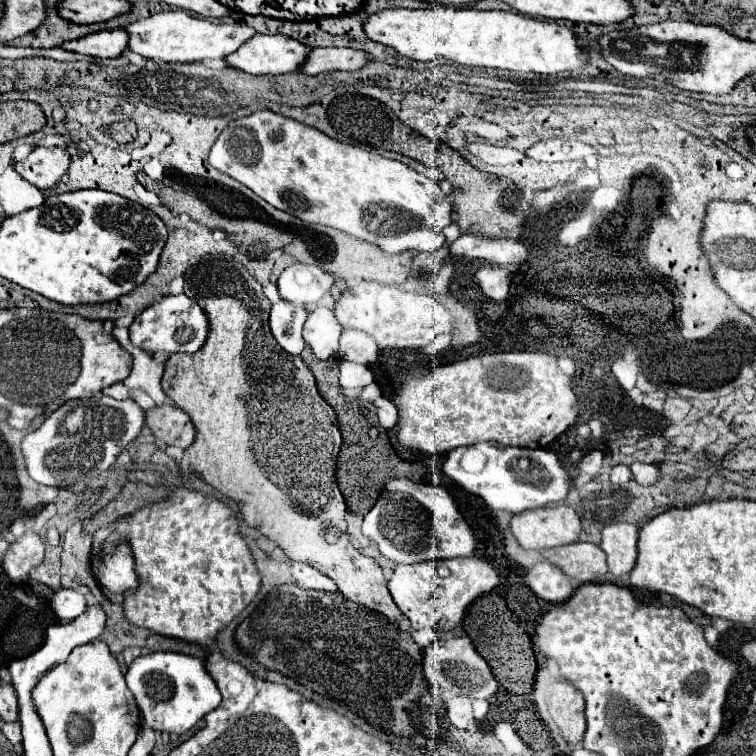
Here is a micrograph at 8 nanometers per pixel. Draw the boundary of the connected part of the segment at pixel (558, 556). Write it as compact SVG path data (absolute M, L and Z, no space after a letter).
M575 542L553 550L543 550L541 554L581 584L601 582L603 574L609 572L605 552L601 546L591 542Z

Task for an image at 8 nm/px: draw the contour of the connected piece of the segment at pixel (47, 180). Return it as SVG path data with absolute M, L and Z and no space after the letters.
M35 146L25 160L15 162L17 174L25 178L29 184L37 186L39 190L53 188L67 172L67 168L69 168L69 152L57 146L53 148Z

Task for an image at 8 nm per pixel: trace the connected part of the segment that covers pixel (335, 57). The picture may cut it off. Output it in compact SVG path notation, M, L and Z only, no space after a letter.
M313 48L309 62L305 62L305 74L323 74L333 70L359 70L369 62L369 54L351 48Z

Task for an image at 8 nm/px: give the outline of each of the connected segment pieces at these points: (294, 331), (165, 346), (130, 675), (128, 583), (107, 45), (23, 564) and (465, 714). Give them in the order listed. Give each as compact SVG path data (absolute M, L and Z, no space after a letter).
M279 300L277 304L271 306L271 316L269 316L269 326L279 342L279 346L293 354L299 356L305 348L303 340L303 324L307 320L307 310L303 306L293 306L287 300Z
M185 294L161 298L153 306L145 308L143 314L137 316L129 328L131 342L149 354L155 352L195 354L205 344L207 336L209 336L209 318L205 310Z
M153 652L147 656L139 656L131 662L125 680L139 704L143 726L157 732L183 734L221 702L219 688L207 674L205 662L187 654Z
M121 542L117 546L117 552L99 558L99 576L97 576L97 580L105 588L121 588L119 592L123 592L125 588L135 588L137 586L137 576L135 576L135 570L133 570L133 558L131 558L129 548L125 546L125 542Z
M123 28L121 30L101 30L85 38L73 40L65 44L63 48L77 52L77 54L97 56L97 58L119 58L129 48L129 34Z
M25 534L11 544L11 552L5 556L3 572L5 576L19 584L29 580L29 570L37 566L43 558L43 540L37 534Z
M457 696L447 702L447 716L453 726L457 728L467 728L469 724L475 724L473 720L473 710L471 710L471 700L465 696Z

